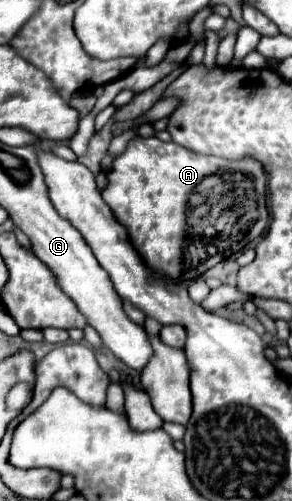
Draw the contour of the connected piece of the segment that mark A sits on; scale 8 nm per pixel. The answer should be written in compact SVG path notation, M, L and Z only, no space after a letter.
M135 137L129 141L123 155L113 161L113 171L107 173L109 185L103 191L103 201L115 213L115 219L127 229L129 241L143 257L149 269L171 281L193 281L217 263L229 259L257 239L269 225L265 203L267 177L263 167L253 159L227 161L191 153L177 143L163 143L157 137Z

